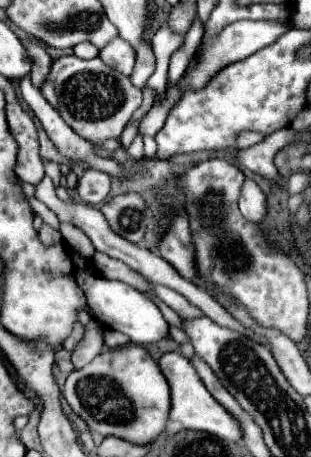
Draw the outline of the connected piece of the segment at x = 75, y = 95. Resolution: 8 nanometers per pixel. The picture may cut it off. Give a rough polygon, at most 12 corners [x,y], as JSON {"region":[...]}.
{"region":[[62,55],[52,105],[96,147],[120,139],[142,91],[100,57]]}

